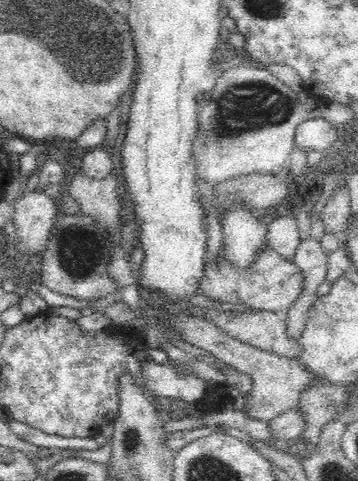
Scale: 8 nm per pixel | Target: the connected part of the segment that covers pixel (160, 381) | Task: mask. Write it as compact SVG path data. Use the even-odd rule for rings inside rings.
M146 361L142 366L145 378L145 392L153 392L155 396L180 398L190 404L202 402L206 398L206 390L212 384L197 375L189 376L179 372L176 365L164 366Z

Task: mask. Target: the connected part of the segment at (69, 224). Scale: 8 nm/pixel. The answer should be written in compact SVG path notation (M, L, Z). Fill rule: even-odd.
M61 212L50 232L42 259L41 283L58 294L72 296L78 300L98 300L114 292L117 284L108 275L111 259L109 232L98 226L89 216L66 215Z

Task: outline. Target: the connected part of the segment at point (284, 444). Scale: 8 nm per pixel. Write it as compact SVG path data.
M298 409L284 411L280 416L276 416L270 422L272 440L268 440L268 445L276 450L288 452L289 442L298 438L306 428L306 417Z

